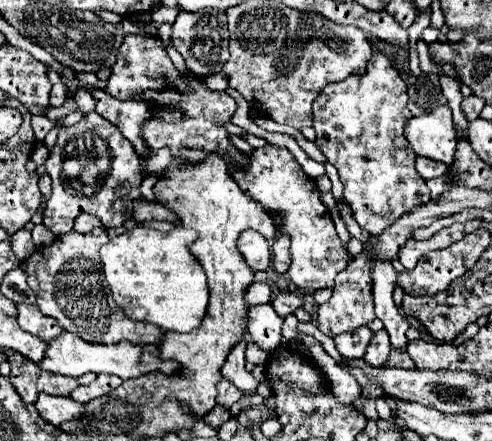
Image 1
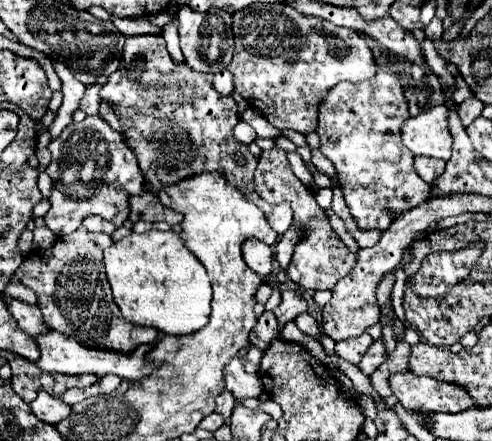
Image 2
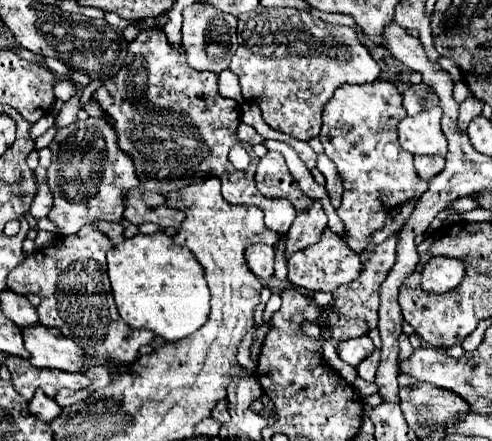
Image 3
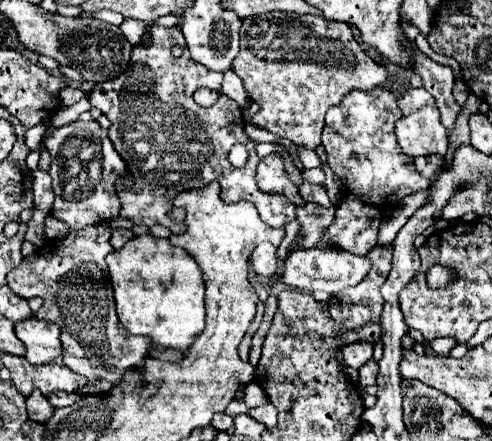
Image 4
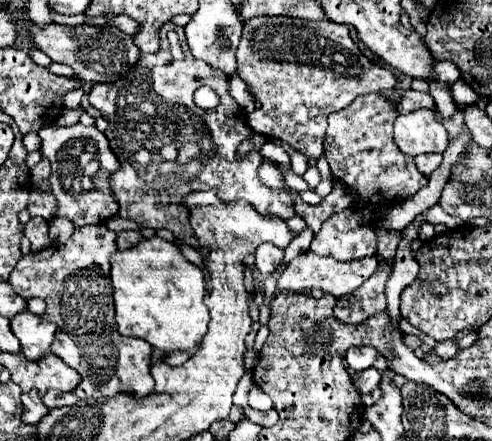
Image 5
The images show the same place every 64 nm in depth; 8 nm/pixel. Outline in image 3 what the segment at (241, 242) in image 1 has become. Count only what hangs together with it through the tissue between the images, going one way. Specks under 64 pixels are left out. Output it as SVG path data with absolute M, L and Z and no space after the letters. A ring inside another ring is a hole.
M252 244L246 250L246 262L258 278L270 278L274 274L274 246Z

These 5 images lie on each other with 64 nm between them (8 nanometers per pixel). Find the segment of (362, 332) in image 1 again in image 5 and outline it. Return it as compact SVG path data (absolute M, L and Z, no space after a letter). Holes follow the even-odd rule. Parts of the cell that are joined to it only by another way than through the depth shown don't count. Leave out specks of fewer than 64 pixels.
M356 346L356 348L350 348L346 352L346 362L348 362L350 370L354 370L354 372L372 368L376 358L378 358L378 350L376 348L368 348L368 346Z

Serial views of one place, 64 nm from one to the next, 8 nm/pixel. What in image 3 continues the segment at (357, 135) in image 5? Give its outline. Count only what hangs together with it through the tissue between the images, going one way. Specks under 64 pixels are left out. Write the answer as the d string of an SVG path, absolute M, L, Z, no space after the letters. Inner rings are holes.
M376 80L372 84L362 84L362 86L350 86L344 84L334 92L334 98L326 104L324 108L324 124L322 124L322 136L320 142L324 146L324 154L336 164L336 170L342 178L344 184L344 194L342 194L342 206L336 210L342 224L344 224L344 234L346 234L346 244L354 252L362 252L366 248L366 242L370 240L372 232L382 228L392 208L399 208L406 204L410 198L420 198L428 190L428 182L420 180L416 176L414 164L412 164L412 154L402 150L396 134L396 124L406 116L406 110L402 106L402 96L396 90L392 82Z

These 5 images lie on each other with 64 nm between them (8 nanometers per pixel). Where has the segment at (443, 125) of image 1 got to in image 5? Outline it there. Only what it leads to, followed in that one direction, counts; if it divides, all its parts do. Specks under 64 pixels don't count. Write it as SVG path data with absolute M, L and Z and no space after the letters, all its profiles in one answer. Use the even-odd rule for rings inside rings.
M416 110L400 114L394 122L394 142L408 156L438 152L442 154L448 146L446 128L434 118L432 110Z

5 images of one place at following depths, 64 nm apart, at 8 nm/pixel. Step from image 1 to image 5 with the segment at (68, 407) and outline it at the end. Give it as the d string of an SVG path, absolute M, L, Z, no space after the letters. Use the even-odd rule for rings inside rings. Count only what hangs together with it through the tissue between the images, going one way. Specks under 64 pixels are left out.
M30 390L28 394L22 394L22 420L24 424L38 424L46 414L48 414L48 408L42 404L40 396L36 390Z

